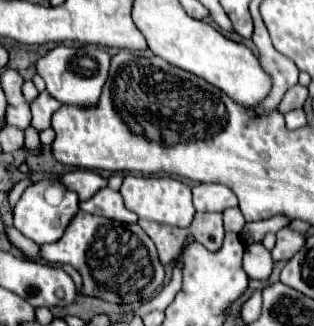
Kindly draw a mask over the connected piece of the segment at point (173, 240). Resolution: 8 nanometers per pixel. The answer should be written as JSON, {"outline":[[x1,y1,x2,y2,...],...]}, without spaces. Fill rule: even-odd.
{"outline":[[139,220,137,224,155,242,161,264,169,264,171,260,175,260,181,244,183,244,183,240,189,234,189,230,185,230,185,228,167,226,167,224,159,224,159,222,153,222,153,220]]}

